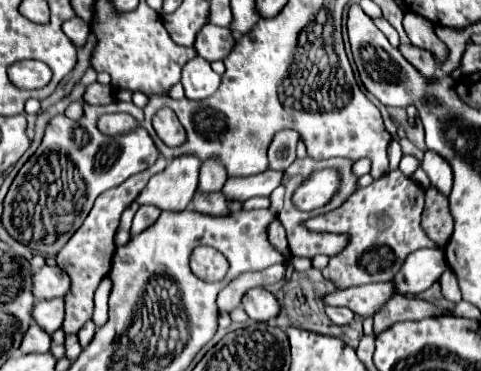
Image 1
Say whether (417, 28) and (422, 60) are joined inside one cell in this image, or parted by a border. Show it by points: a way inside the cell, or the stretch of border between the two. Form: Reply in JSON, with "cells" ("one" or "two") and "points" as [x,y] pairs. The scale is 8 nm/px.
{"cells":"two","points":[[411,44],[415,45],[415,47],[419,47],[419,49],[429,51],[431,54],[433,54],[437,62]]}

